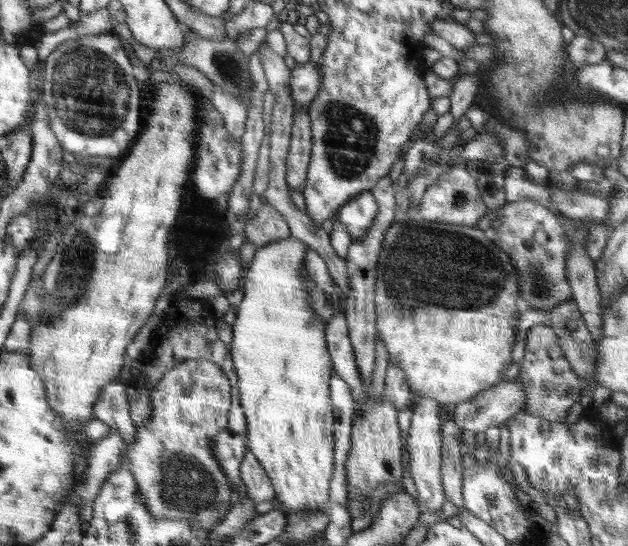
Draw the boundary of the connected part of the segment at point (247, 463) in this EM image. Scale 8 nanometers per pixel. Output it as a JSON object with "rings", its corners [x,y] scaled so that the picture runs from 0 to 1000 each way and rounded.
{"rings":[[[396,822],[389,832],[381,863],[384,864],[384,883],[392,890],[393,908],[401,912],[404,921],[438,916],[439,901],[436,901],[433,881],[427,877],[417,852]]]}

